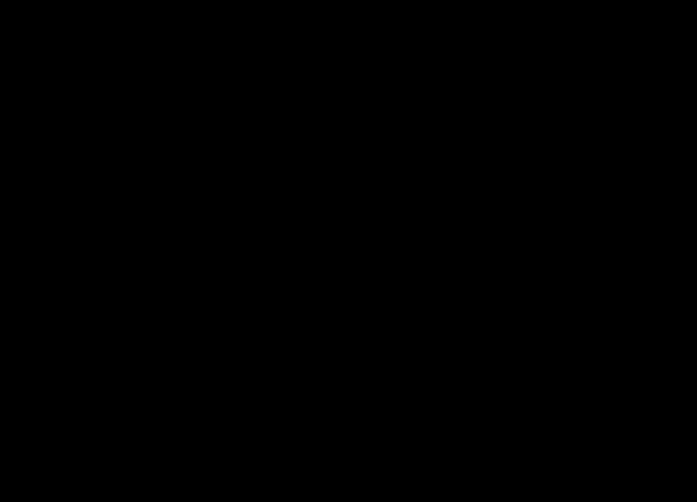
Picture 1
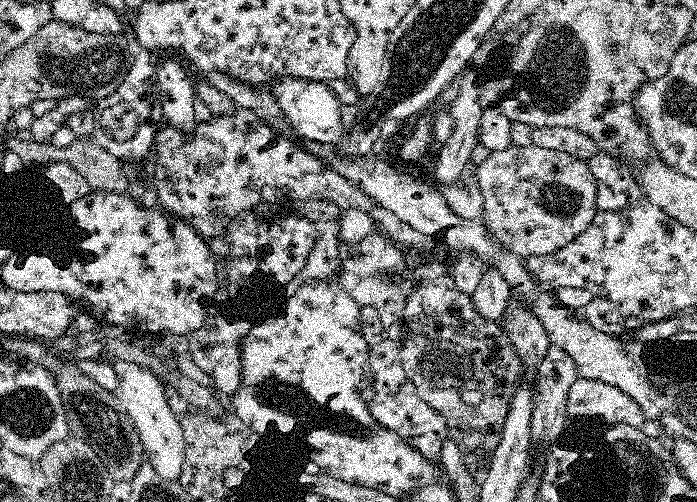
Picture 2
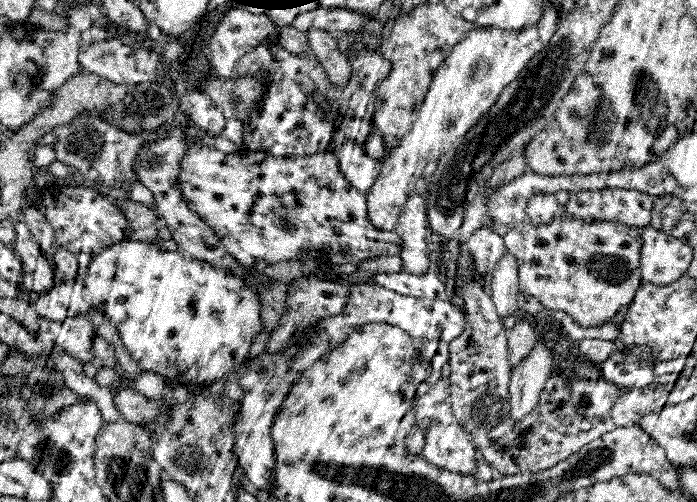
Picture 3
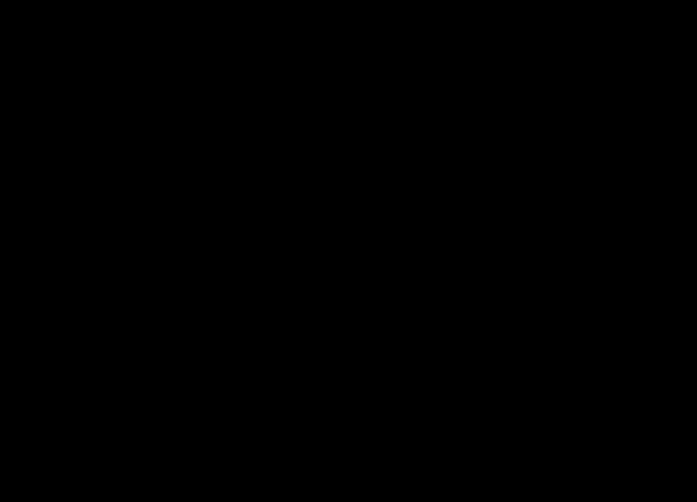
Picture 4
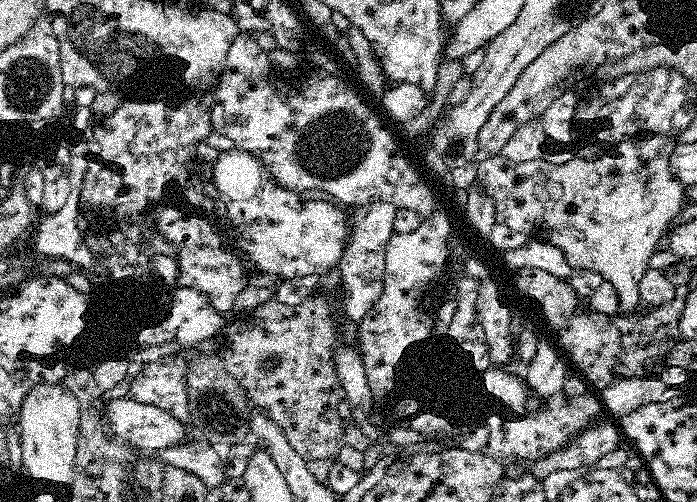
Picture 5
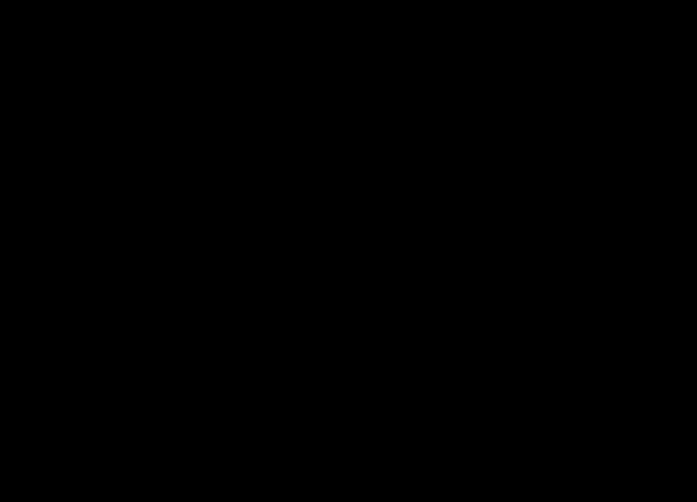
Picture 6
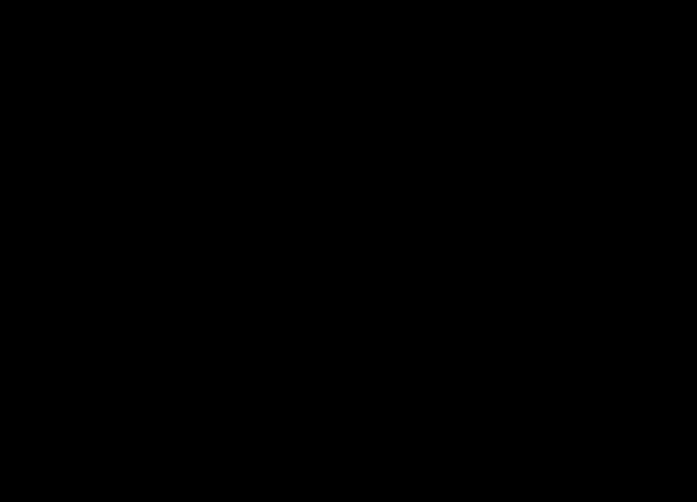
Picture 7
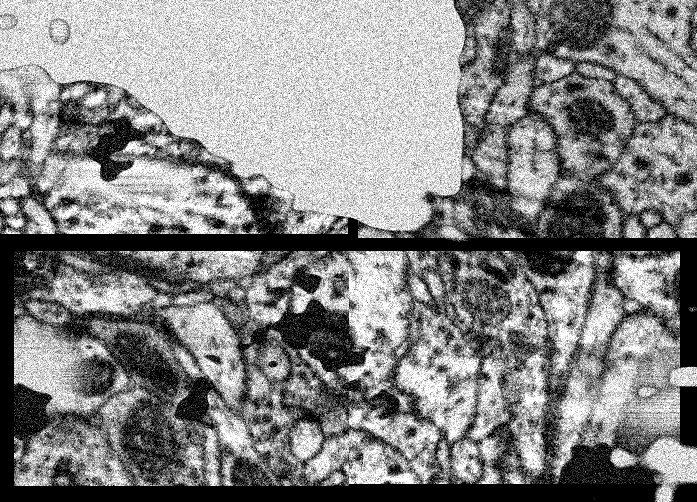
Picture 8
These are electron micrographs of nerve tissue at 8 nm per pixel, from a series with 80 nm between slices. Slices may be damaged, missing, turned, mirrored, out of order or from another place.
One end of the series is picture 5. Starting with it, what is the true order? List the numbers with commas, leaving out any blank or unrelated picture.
5, 3, 2, 8

